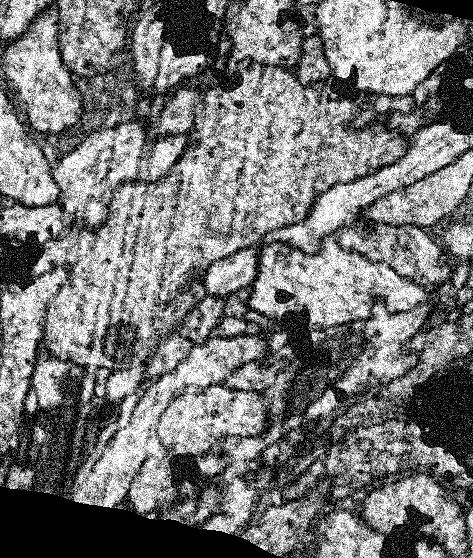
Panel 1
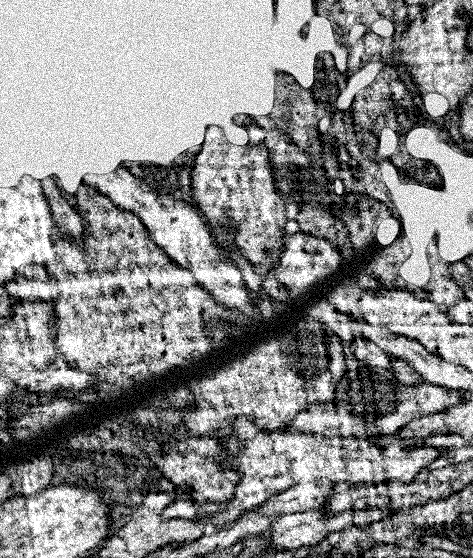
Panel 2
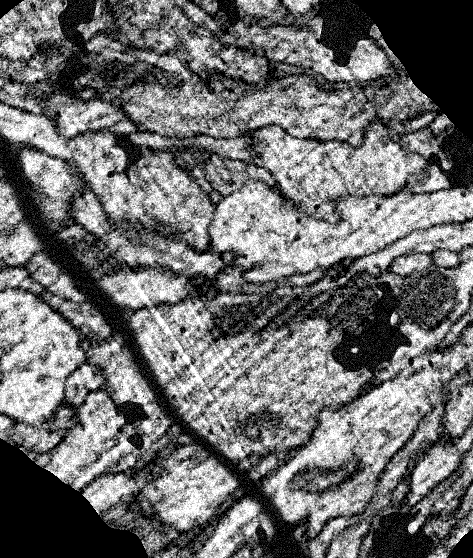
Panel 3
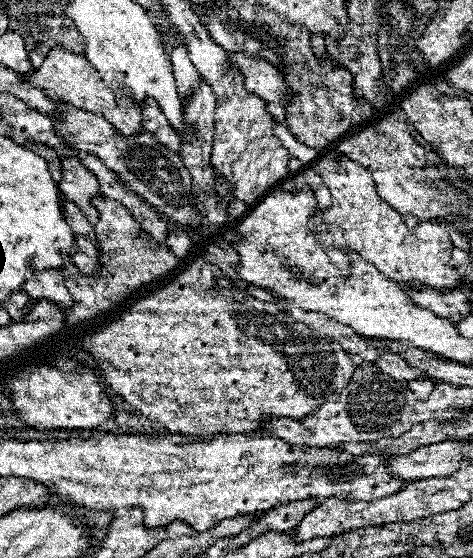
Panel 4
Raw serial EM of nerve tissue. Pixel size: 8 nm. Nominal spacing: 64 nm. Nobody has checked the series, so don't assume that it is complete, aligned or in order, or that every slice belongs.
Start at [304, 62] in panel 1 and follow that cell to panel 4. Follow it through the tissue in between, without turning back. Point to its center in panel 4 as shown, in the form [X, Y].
[47, 285]

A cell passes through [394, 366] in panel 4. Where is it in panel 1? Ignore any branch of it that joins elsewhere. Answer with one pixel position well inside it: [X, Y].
[118, 383]

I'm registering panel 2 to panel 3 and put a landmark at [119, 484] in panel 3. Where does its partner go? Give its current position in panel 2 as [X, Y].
[25, 399]

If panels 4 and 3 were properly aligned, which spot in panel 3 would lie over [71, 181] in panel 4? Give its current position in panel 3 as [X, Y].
[58, 282]

